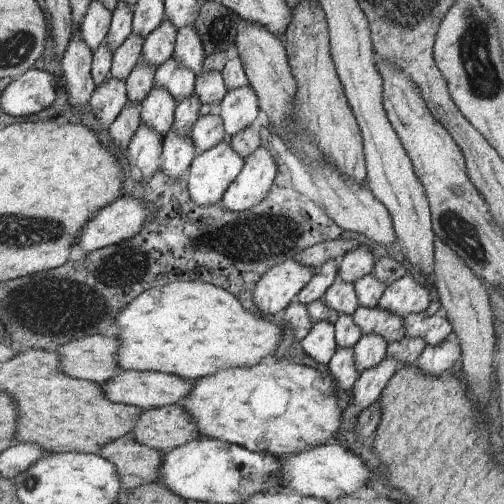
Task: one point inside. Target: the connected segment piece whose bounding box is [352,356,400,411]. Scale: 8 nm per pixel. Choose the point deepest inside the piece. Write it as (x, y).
(368, 388)

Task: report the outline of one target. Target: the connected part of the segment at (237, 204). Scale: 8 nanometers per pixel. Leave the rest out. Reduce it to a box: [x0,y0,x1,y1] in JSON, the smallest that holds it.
[223,146,278,212]

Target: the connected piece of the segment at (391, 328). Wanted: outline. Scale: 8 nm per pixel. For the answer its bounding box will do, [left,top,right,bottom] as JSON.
[353,306,406,343]

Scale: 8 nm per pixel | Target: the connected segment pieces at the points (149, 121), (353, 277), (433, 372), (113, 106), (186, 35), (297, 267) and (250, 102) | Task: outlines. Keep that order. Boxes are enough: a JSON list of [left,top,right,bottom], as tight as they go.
[[141,86,177,137],[338,244,377,282],[415,332,462,376],[89,76,127,128],[173,23,206,74],[253,258,316,314],[216,86,259,136]]

